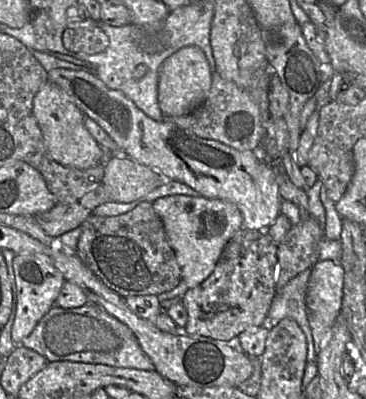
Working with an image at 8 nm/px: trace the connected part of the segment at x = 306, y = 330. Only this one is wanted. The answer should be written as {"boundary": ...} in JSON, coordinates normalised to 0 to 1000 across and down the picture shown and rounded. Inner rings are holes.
{"boundary":[[[850,674],[801,694],[760,727],[732,774],[727,815],[746,817],[776,797],[798,799],[831,837],[839,907],[866,907],[866,892],[833,769],[833,734]]]}

